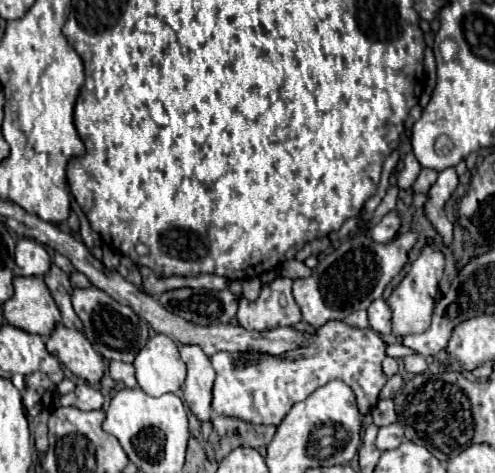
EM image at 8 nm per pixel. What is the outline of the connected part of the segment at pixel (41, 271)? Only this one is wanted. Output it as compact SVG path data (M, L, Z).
M22 238L16 244L16 276L46 276L50 270L50 256L42 244Z

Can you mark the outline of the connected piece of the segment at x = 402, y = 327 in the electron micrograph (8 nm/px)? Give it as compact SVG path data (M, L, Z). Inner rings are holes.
M428 242L420 250L420 256L410 264L410 270L406 272L406 276L388 296L388 306L392 310L392 332L396 336L418 334L428 330L432 310L434 310L434 294L438 294L438 282L442 278L442 272L444 272L444 254L438 246Z

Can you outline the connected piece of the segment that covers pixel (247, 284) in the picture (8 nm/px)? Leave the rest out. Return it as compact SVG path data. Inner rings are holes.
M258 278L244 280L244 282L242 282L242 296L248 298L248 300L256 300L258 294L260 294L260 288L262 288L262 284L260 284Z

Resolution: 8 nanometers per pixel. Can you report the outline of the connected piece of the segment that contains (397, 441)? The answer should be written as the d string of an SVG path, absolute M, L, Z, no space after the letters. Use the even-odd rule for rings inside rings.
M390 424L390 426L384 426L380 428L378 432L378 438L376 438L376 446L378 450L394 450L398 448L400 444L404 442L404 430L400 430L398 424Z

